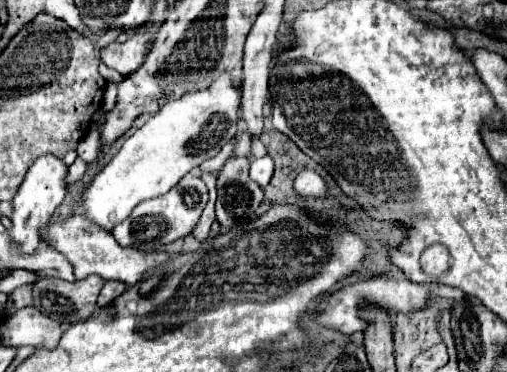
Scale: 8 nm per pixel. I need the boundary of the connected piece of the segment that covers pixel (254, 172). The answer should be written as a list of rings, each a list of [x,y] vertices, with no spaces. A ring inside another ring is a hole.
[[[261,157],[261,159],[253,159],[251,161],[251,171],[249,171],[251,179],[257,181],[261,187],[267,187],[267,183],[271,181],[273,175],[273,159],[271,157]]]

